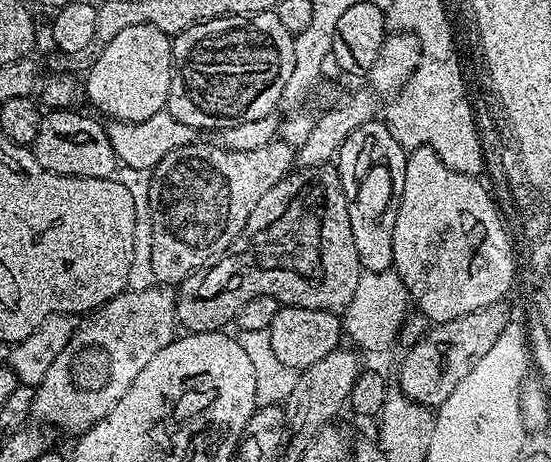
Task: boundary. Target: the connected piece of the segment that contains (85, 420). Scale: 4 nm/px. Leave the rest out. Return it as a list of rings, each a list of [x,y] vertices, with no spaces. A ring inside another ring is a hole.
[[[152,287],[145,288],[142,292],[120,292],[92,317],[94,320],[90,322],[89,328],[81,326],[76,329],[55,362],[51,363],[41,384],[35,388],[32,415],[36,419],[38,416],[42,425],[62,428],[63,431],[74,434],[93,428],[107,414],[111,414],[117,400],[123,398],[131,382],[139,378],[143,366],[147,366],[147,362],[151,362],[151,358],[155,358],[155,354],[159,354],[159,350],[163,350],[178,335],[179,321],[174,297],[168,296],[164,287]]]

